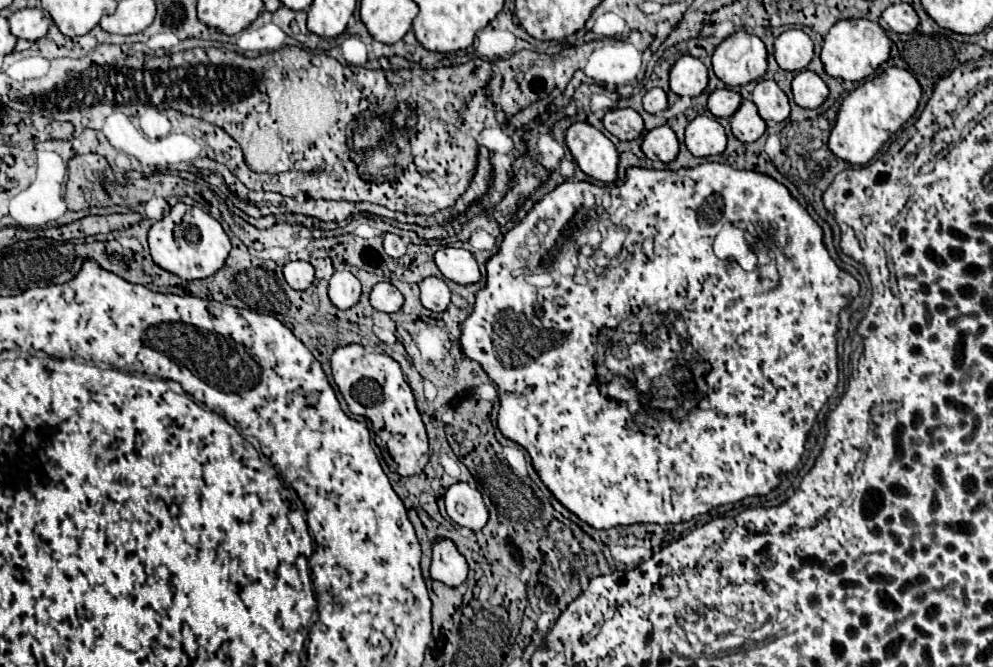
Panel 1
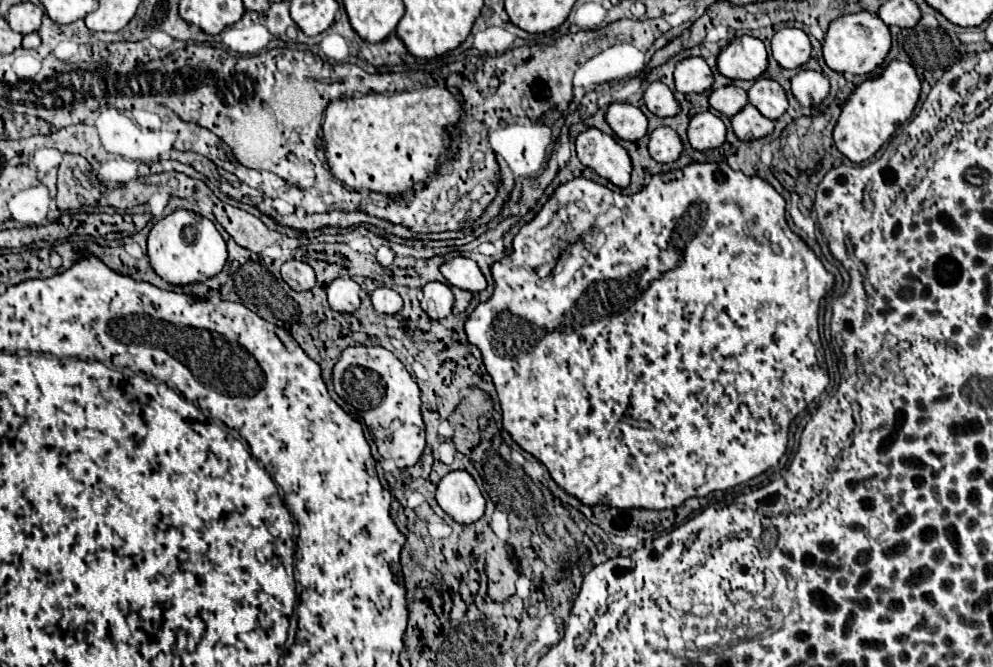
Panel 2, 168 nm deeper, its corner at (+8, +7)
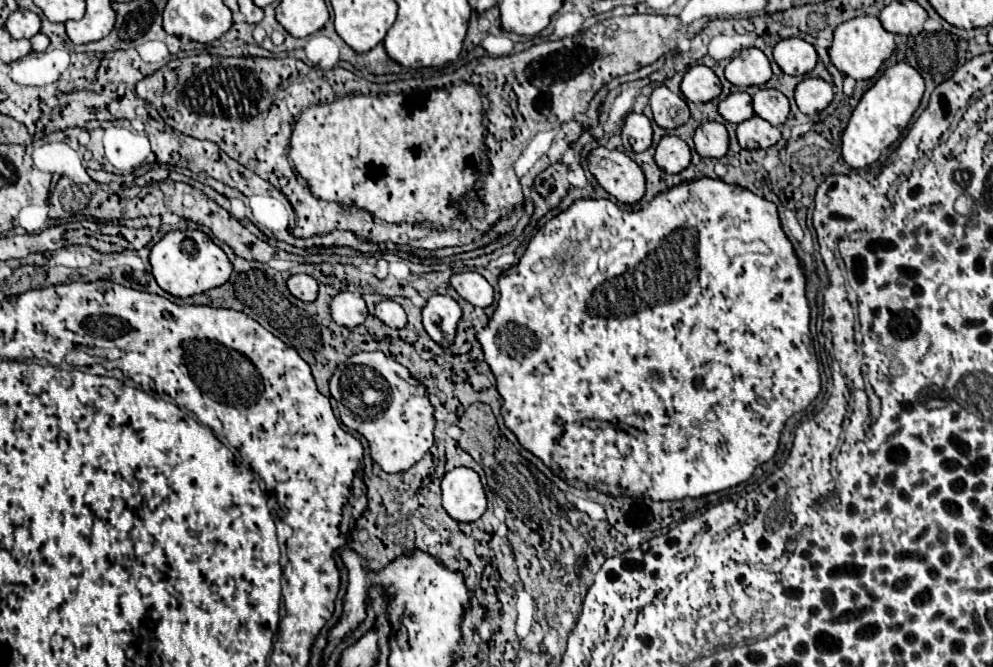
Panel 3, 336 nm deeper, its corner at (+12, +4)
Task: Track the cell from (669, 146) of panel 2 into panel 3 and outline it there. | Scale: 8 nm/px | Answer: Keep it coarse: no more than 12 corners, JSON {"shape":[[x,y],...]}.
{"shape":[[662,136],[654,160],[678,174],[690,164],[690,148],[676,136]]}

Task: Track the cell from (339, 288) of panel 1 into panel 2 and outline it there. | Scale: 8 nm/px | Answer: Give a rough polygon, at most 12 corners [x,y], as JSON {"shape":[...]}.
{"shape":[[350,277],[328,285],[328,303],[338,313],[360,307],[360,285]]}

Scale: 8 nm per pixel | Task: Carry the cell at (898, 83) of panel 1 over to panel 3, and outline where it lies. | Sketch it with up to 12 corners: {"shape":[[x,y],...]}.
{"shape":[[906,62],[884,70],[842,132],[852,168],[878,160],[924,94]]}

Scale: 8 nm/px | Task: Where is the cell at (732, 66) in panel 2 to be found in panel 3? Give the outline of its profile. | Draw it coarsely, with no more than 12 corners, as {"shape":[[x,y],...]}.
{"shape":[[746,48],[724,70],[728,82],[746,88],[766,84],[770,60]]}

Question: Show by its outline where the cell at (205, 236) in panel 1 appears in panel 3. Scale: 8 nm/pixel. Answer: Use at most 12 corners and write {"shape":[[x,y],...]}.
{"shape":[[202,230],[150,252],[158,286],[180,298],[222,286],[232,264]]}

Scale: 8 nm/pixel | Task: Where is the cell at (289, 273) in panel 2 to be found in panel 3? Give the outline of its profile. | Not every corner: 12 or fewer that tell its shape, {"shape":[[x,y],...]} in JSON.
{"shape":[[308,274],[288,278],[288,290],[304,302],[312,302],[318,284]]}

